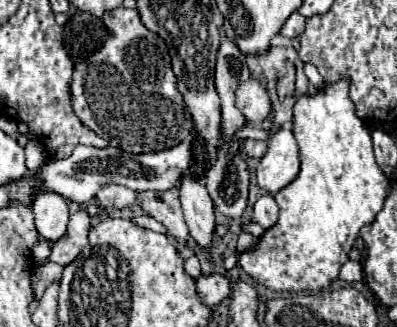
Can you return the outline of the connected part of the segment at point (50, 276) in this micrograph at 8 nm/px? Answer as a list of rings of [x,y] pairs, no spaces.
[[[46,263],[46,265],[40,265],[40,267],[34,267],[34,273],[32,273],[32,289],[34,289],[34,295],[36,299],[42,297],[44,289],[58,281],[62,277],[62,265],[56,265],[56,263]]]

